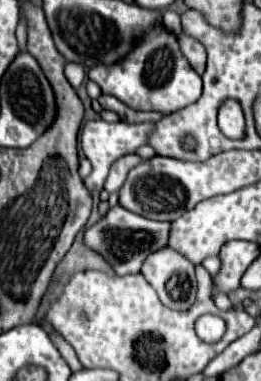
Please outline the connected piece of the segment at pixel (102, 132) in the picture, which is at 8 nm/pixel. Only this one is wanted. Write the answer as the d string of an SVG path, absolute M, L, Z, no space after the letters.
M102 119L98 121L88 121L82 129L82 151L84 155L88 157L88 161L92 163L92 173L90 177L84 179L86 187L90 191L94 189L102 189L104 187L104 181L108 177L108 171L110 171L110 165L120 159L122 155L128 155L128 153L134 153L138 147L146 145L148 141L148 135L152 133L152 123L140 123L140 125L128 125L124 121L118 121L118 123L106 123Z

